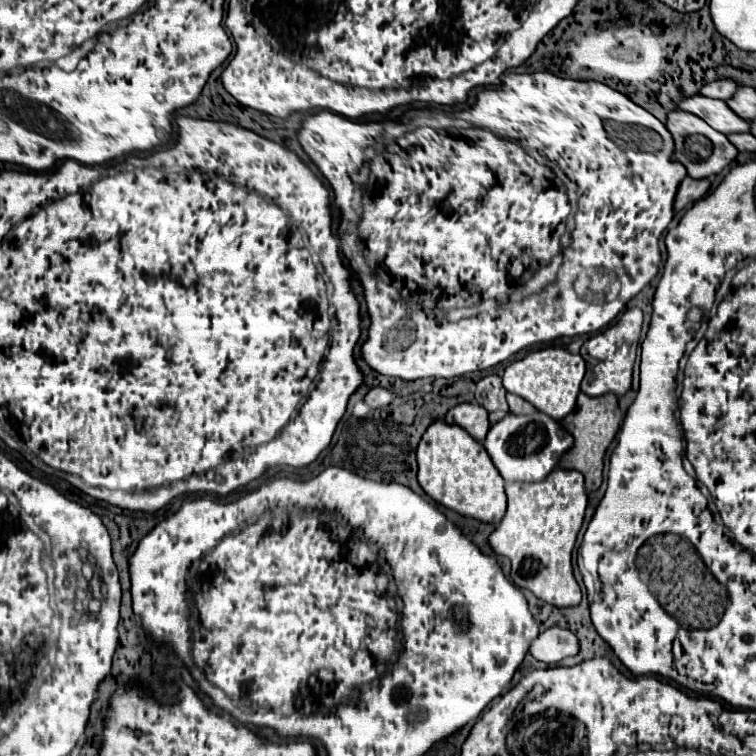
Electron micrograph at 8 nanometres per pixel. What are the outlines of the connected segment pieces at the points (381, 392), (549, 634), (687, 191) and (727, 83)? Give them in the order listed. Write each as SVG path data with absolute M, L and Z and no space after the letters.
M376 386L372 388L368 394L366 394L366 404L370 408L384 408L392 402L392 392L388 388L382 388L382 386Z
M548 628L532 644L530 654L546 664L556 664L566 656L578 654L578 640L566 628Z
M684 178L680 188L678 188L678 194L676 194L676 202L674 202L674 210L680 212L682 208L686 208L688 204L700 200L710 188L710 182L708 180L694 180L694 178Z
M714 80L714 82L706 84L698 94L710 96L710 98L716 98L716 100L728 100L734 92L736 92L736 82L732 82L732 80Z

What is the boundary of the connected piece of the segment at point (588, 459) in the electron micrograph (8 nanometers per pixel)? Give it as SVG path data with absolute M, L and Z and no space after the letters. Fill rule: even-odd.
M580 392L574 412L570 412L566 418L562 418L560 424L574 436L574 448L570 448L570 452L566 452L566 456L562 456L558 466L582 472L586 478L586 490L588 492L598 490L602 484L602 464L604 464L606 448L610 446L610 442L614 440L614 436L622 424L622 412L618 408L618 398L614 394L592 398L592 396L586 396Z

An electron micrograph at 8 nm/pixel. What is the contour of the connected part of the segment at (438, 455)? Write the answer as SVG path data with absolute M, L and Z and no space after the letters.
M432 422L428 426L428 430L424 432L420 444L418 444L418 482L422 486L422 490L438 504L442 504L444 508L450 508L462 516L468 518L476 518L480 522L490 522L490 524L498 524L504 518L506 512L506 494L504 494L504 480L500 476L500 472L496 470L496 466L492 464L488 452L484 450L484 446L474 440L470 434L464 432L464 428L458 428L456 424L446 424L446 422Z

